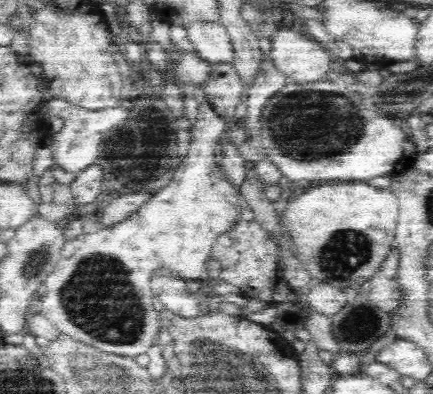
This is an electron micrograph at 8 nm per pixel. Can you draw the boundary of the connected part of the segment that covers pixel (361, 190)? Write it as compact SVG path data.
M346 182L346 184L326 184L308 188L294 200L286 200L282 204L282 216L286 222L286 228L292 236L292 242L296 246L296 260L308 270L308 274L314 280L312 290L308 292L308 304L312 312L318 312L320 316L334 318L344 310L348 304L348 298L344 294L344 288L356 288L368 284L372 276L380 270L382 262L392 250L394 234L398 230L398 198L388 188L374 188L364 182Z

